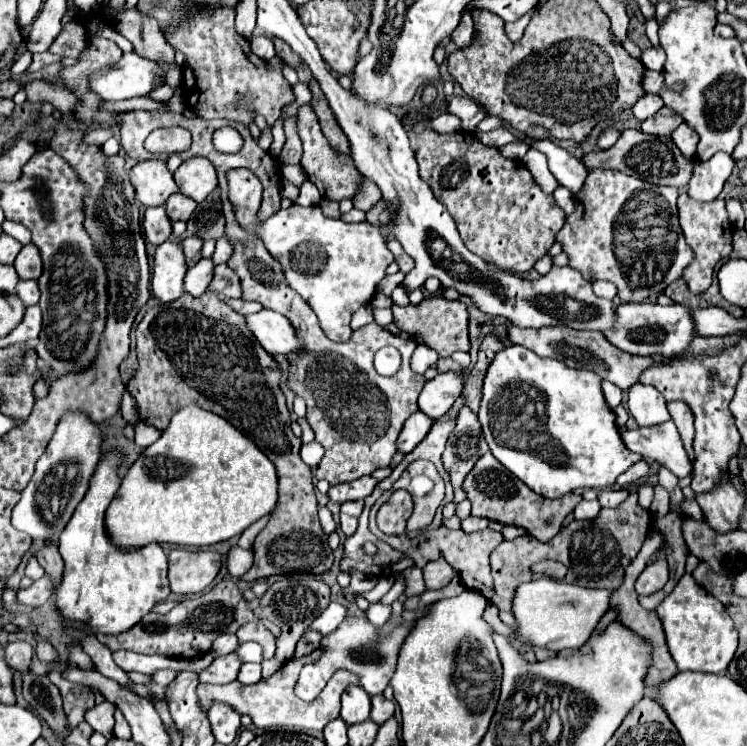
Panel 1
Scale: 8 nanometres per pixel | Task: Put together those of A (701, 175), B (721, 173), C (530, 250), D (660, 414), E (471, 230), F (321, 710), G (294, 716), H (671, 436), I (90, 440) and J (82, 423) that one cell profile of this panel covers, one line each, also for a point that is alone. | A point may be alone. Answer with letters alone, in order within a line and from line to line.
A B
C E
D
F G
H
I J

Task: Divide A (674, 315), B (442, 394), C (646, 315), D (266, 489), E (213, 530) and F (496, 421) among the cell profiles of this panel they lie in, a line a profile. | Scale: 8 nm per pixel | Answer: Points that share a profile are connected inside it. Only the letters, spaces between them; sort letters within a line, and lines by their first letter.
A C
B
D E
F

